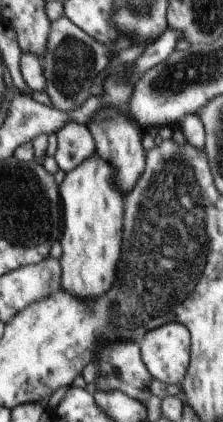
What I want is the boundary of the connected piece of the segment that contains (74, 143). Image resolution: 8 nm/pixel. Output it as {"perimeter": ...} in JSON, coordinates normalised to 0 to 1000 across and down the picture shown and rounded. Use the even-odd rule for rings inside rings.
{"perimeter":[[[300,289],[256,308],[260,348],[247,379],[291,410],[336,403],[372,379],[439,360],[417,318],[381,294]]]}

